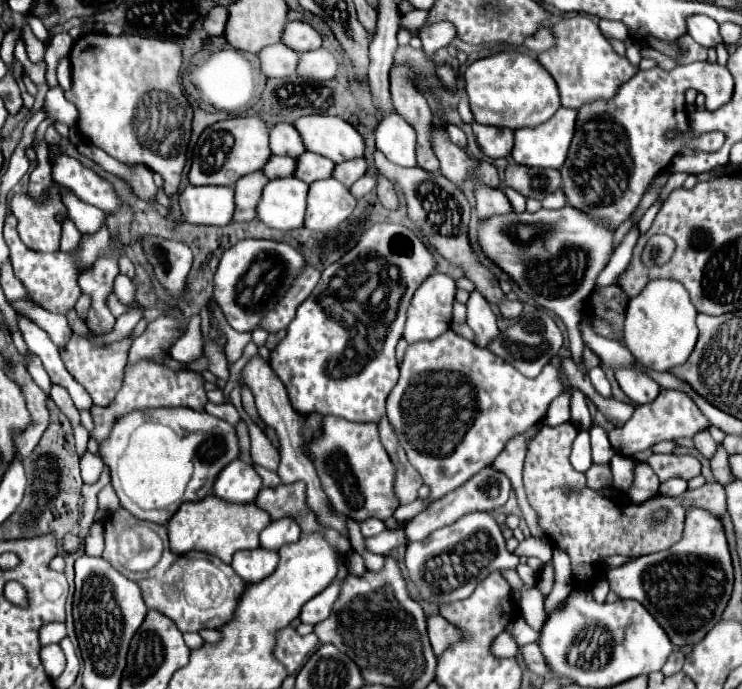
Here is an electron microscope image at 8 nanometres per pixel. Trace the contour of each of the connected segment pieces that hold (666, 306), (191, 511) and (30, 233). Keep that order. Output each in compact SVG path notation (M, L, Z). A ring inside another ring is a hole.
M674 279L650 281L640 291L640 295L632 297L628 303L624 337L626 337L626 347L632 351L636 361L654 371L668 371L676 365L682 365L692 353L698 337L696 309L690 303L684 285Z
M210 495L198 503L182 503L180 509L172 515L172 519L168 521L170 549L176 555L184 555L188 551L202 551L222 559L224 563L230 563L236 551L256 549L260 545L258 535L268 523L270 515L258 509L254 503L236 505Z
M54 185L48 203L38 205L28 195L14 195L10 209L18 219L18 235L22 243L38 253L54 253L60 249L60 221L56 215L66 215L62 201L58 201L58 189Z

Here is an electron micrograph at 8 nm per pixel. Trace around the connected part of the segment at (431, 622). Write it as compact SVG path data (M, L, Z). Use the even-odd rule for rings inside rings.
M433 615L428 618L427 631L436 655L440 655L446 649L446 645L450 645L450 641L456 641L458 637L458 631L441 615Z

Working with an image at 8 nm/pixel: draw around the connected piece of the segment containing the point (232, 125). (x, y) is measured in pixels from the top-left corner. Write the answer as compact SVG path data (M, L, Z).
M234 117L204 129L194 151L188 181L192 185L234 185L238 177L262 169L270 157L268 129L258 117Z

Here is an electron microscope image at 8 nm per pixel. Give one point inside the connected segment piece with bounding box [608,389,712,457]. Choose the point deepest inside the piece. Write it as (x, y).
(674, 415)

